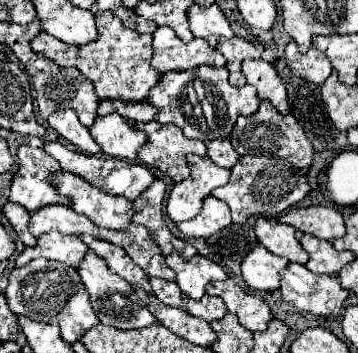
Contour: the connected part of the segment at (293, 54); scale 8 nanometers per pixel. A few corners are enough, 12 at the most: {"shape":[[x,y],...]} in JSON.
{"shape":[[288,42],[288,68],[310,82],[322,84],[332,64],[310,48],[300,54],[296,42]]}

